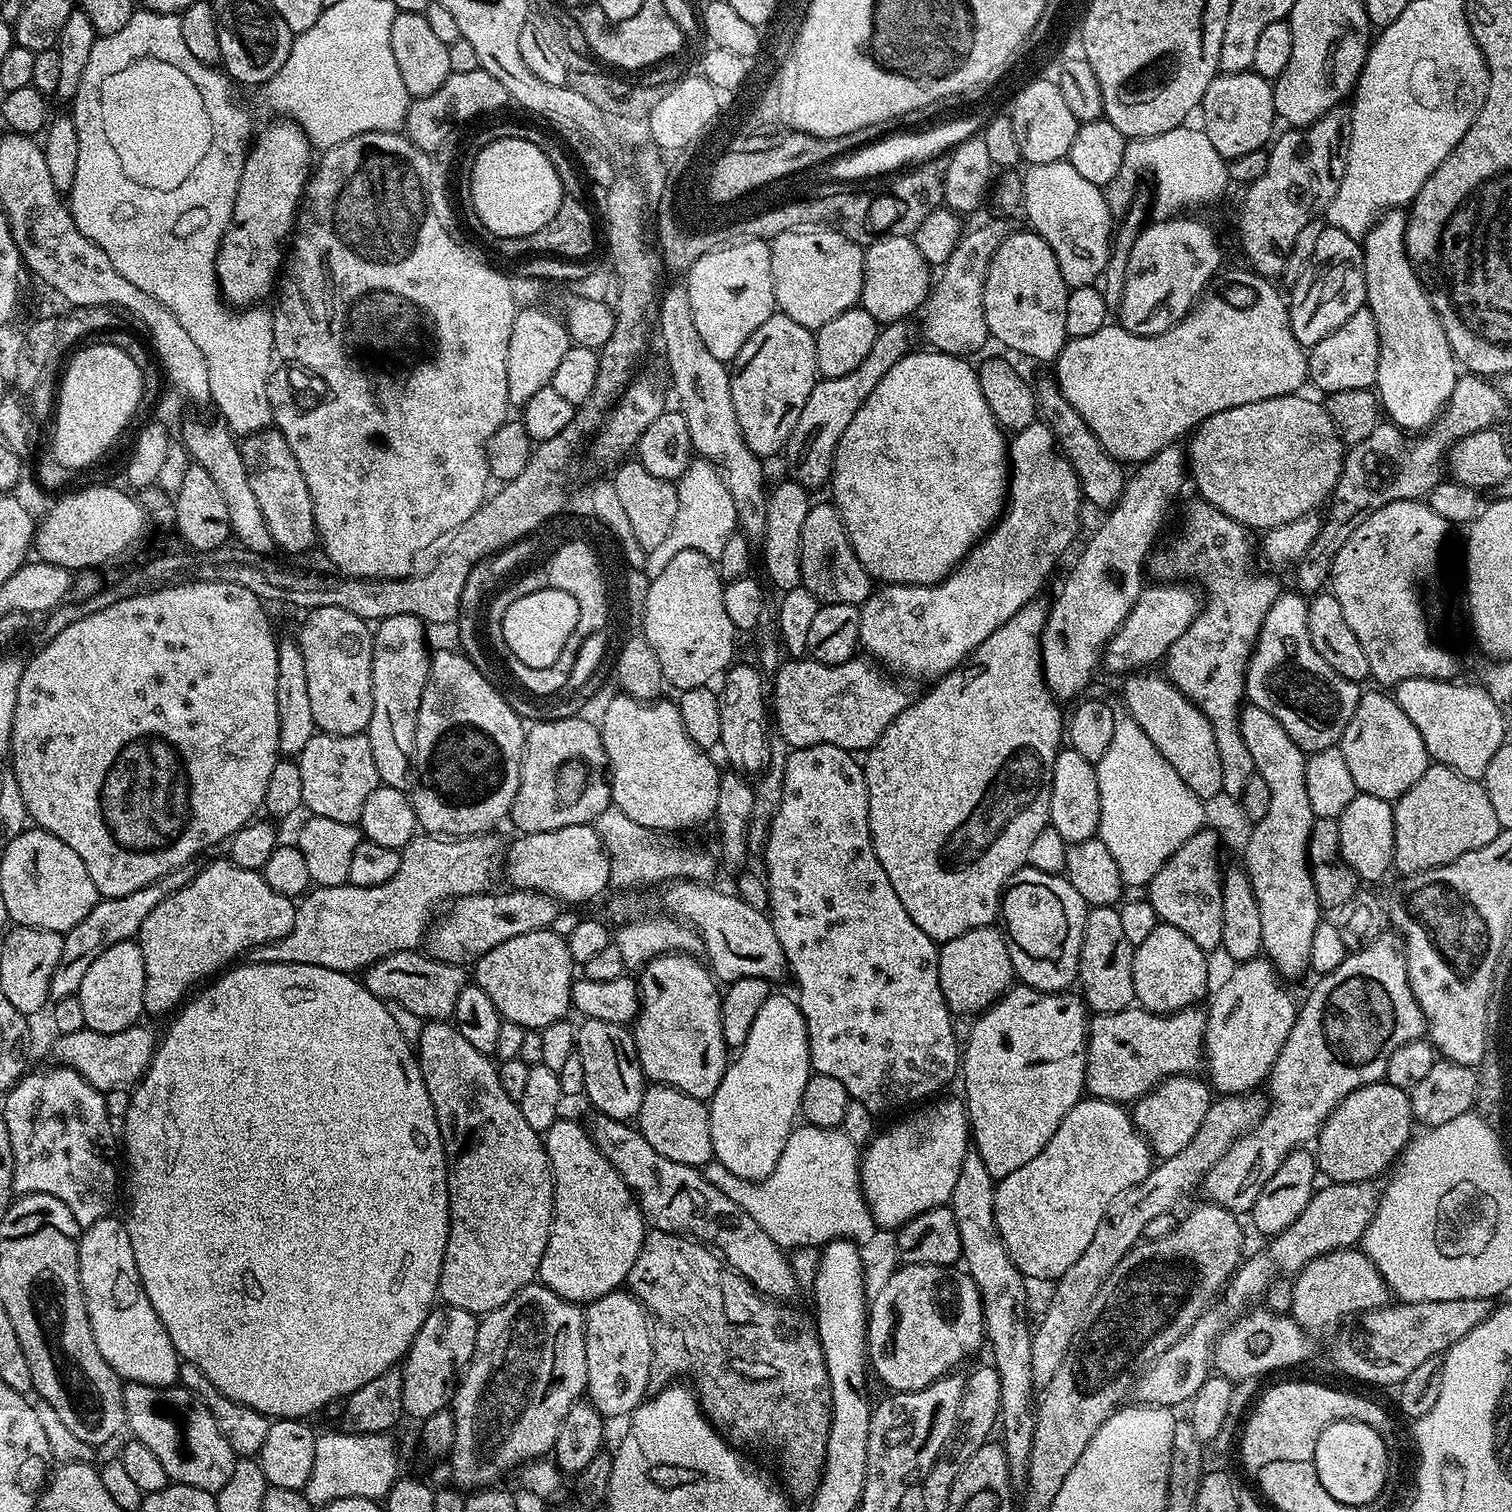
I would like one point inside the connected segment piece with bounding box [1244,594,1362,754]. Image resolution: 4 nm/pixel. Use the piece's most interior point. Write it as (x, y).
(1286, 676)

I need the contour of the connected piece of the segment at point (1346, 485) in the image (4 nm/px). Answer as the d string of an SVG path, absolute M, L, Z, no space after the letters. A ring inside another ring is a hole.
M1475 374L1457 375L1456 385L1448 407L1436 418L1436 423L1426 434L1409 434L1391 422L1376 425L1374 434L1347 449L1342 466L1342 474L1330 497L1332 509L1321 521L1318 538L1306 550L1306 554L1295 565L1296 584L1301 593L1315 594L1329 583L1332 563L1342 550L1342 542L1374 514L1390 502L1399 500L1419 500L1442 479L1442 461L1446 453L1462 438L1493 427L1496 419L1504 412L1506 401L1493 383Z

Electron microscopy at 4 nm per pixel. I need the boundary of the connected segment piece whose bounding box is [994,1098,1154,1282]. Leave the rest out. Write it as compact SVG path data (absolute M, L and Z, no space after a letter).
M1082 1098L1062 1118L1062 1126L1054 1130L1054 1138L1046 1142L1044 1149L1026 1166L1018 1166L1014 1174L1003 1177L996 1184L994 1194L994 1218L998 1230L1002 1234L1002 1242L1014 1262L1014 1266L1026 1278L1032 1276L1036 1280L1055 1281L1078 1258L1082 1258L1082 1250L1090 1246L1090 1238L1094 1238L1094 1230L1098 1230L1098 1222L1102 1222L1102 1214L1128 1188L1142 1182L1154 1167L1154 1153L1147 1140L1136 1131L1131 1115L1124 1112L1119 1103L1111 1100Z

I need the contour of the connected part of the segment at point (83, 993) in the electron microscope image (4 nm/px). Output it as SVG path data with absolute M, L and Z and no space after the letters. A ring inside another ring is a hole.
M123 940L98 954L90 970L82 978L78 993L82 1002L85 1028L93 1028L102 1034L124 1032L141 1019L144 1012L144 963L139 943Z

